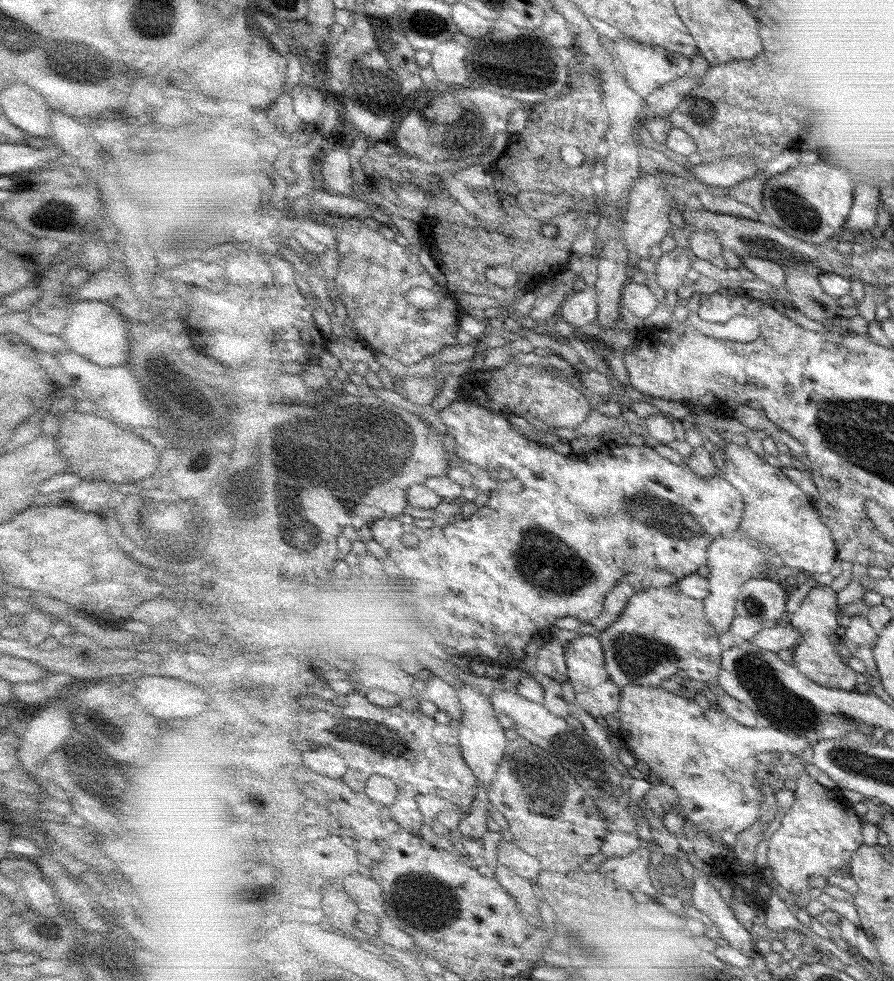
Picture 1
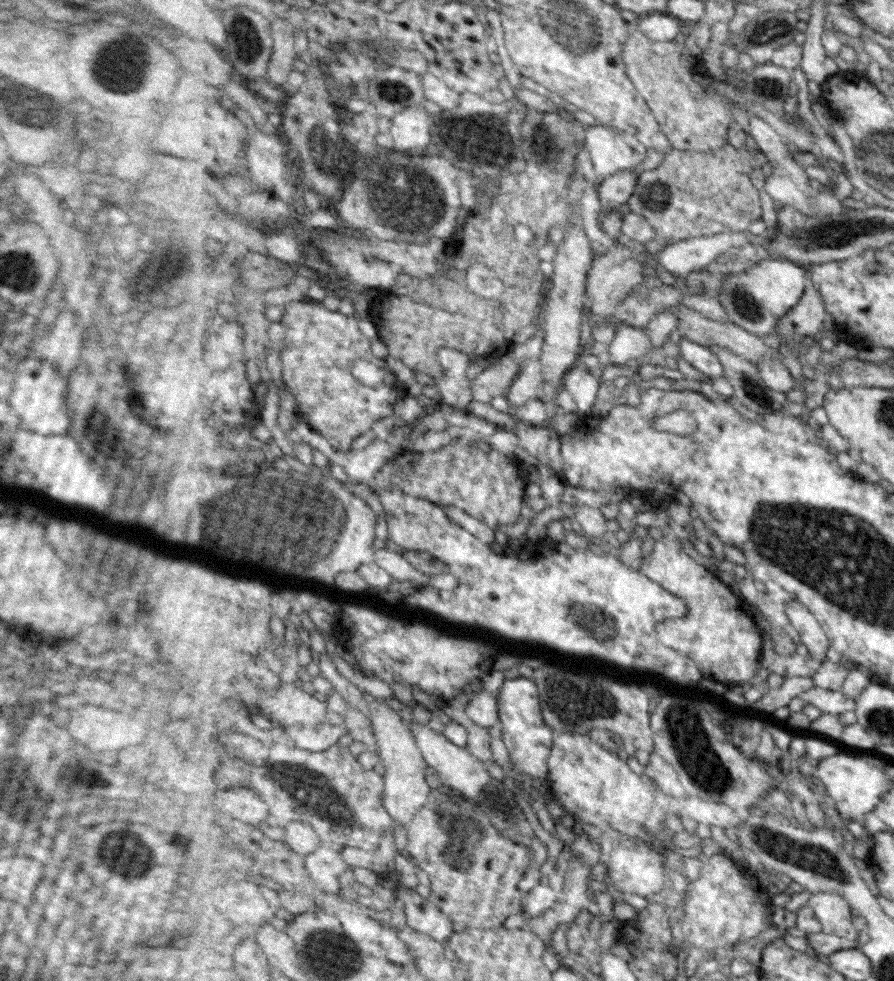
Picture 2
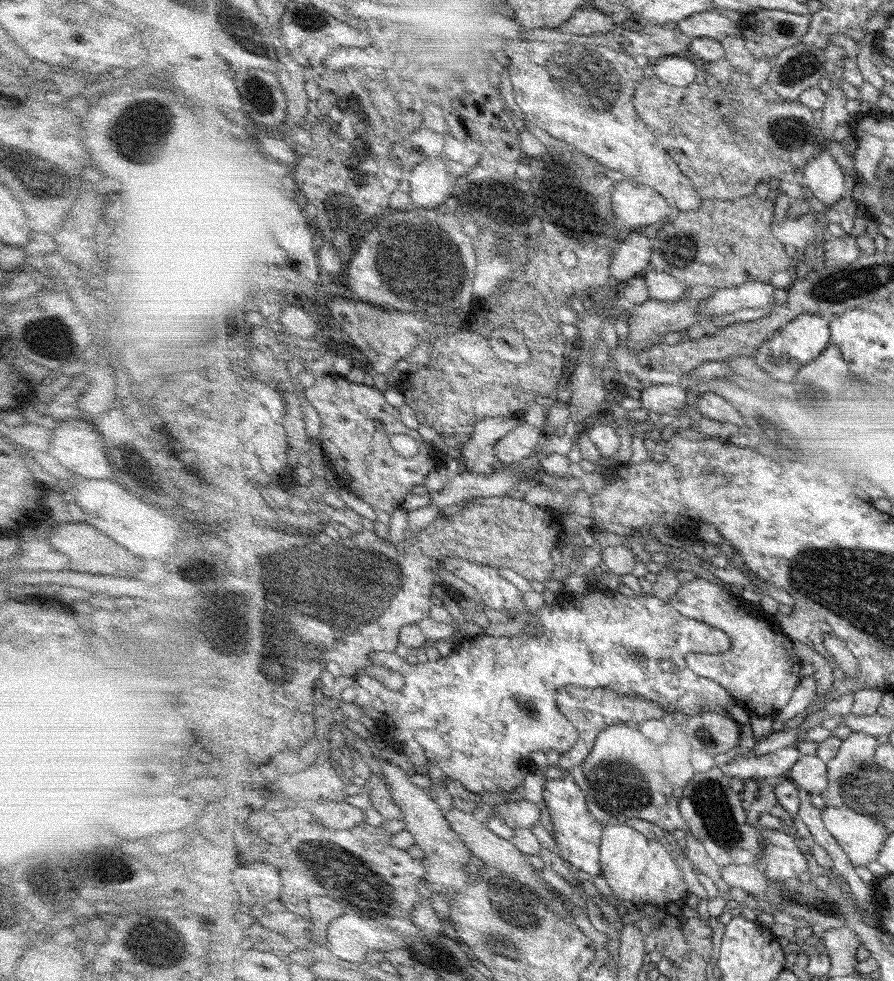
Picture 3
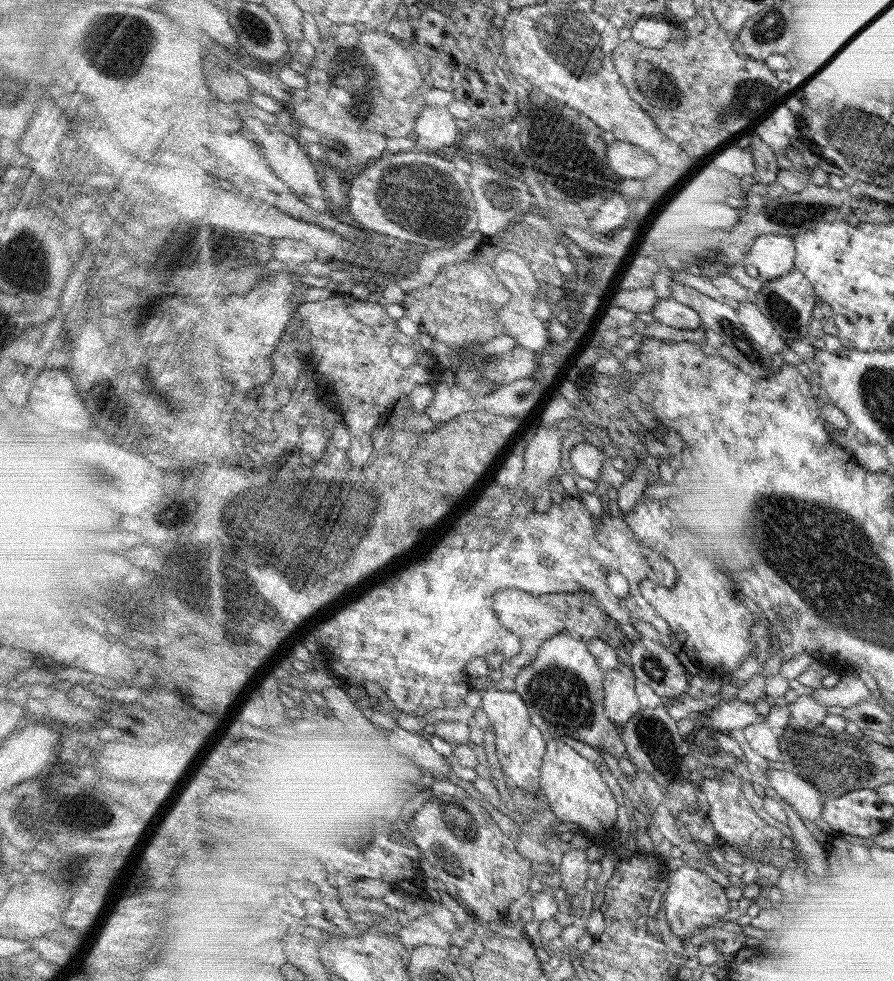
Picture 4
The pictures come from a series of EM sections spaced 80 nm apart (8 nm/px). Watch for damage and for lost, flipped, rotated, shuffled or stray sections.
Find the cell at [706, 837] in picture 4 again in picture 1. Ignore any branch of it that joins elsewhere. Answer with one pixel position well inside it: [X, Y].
[712, 761]

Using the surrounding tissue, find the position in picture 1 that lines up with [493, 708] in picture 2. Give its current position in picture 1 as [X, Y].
[563, 664]

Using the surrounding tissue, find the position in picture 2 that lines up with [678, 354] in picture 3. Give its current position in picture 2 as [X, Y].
[655, 297]

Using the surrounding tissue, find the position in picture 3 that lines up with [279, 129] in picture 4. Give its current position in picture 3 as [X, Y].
[283, 192]

